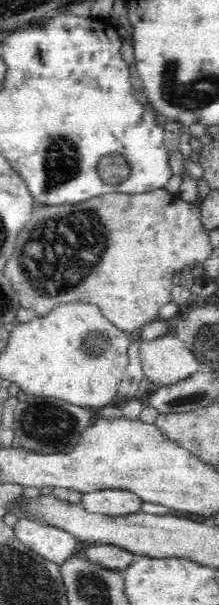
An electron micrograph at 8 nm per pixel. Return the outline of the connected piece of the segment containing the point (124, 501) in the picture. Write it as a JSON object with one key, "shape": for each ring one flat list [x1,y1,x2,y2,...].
{"shape":[[125,489,92,491,81,497,81,504,86,511,107,516,126,516,136,513,142,502,139,495]]}

